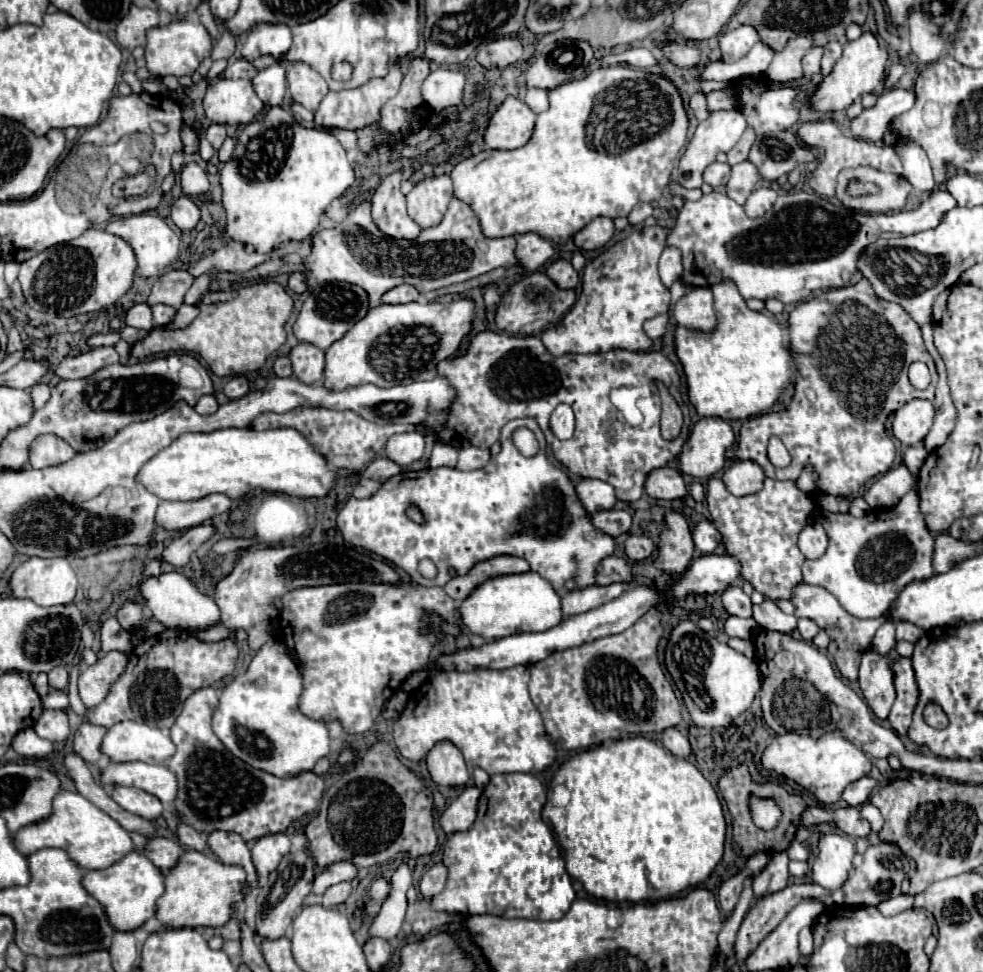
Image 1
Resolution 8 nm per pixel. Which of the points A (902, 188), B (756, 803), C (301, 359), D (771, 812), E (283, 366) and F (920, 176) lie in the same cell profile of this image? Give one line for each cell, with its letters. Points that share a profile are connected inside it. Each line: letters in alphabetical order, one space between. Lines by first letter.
A
B D
C
E
F

